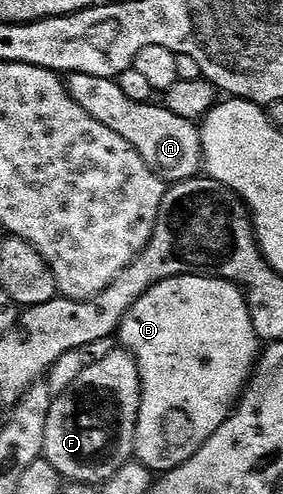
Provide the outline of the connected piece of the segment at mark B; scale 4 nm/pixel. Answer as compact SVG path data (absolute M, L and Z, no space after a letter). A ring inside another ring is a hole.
M181 275L160 281L141 295L122 319L121 346L138 361L142 404L134 438L137 458L151 472L165 473L188 461L220 429L250 381L260 354L260 340L252 325L241 287L212 275Z

